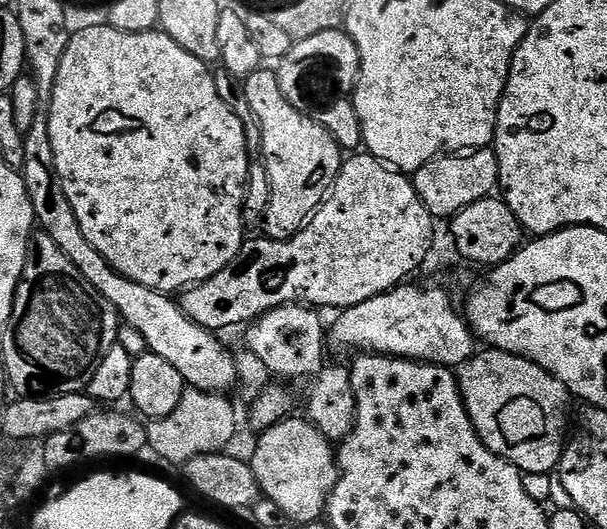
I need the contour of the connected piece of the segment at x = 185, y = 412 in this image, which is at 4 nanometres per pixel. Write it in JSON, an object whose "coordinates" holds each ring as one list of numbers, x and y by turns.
{"coordinates":[[184,388,181,403,170,415,154,418,147,425,147,443,150,452,155,452,163,461,172,461,179,467,186,466,189,459,206,453,217,453,228,448,227,444,235,437,235,409,227,402,226,396,218,393,206,393,200,389]]}

